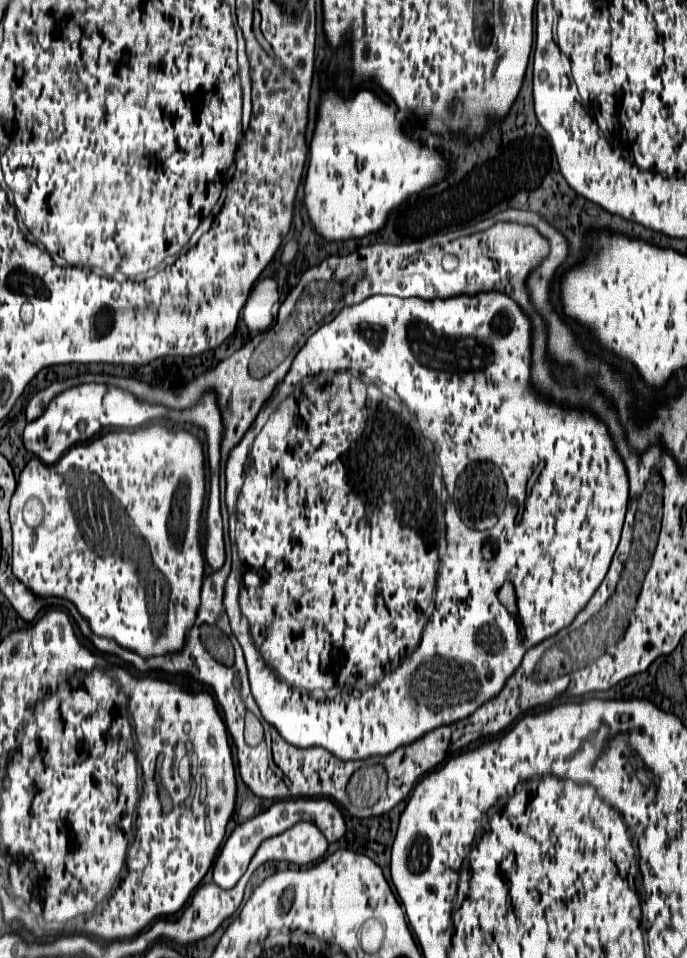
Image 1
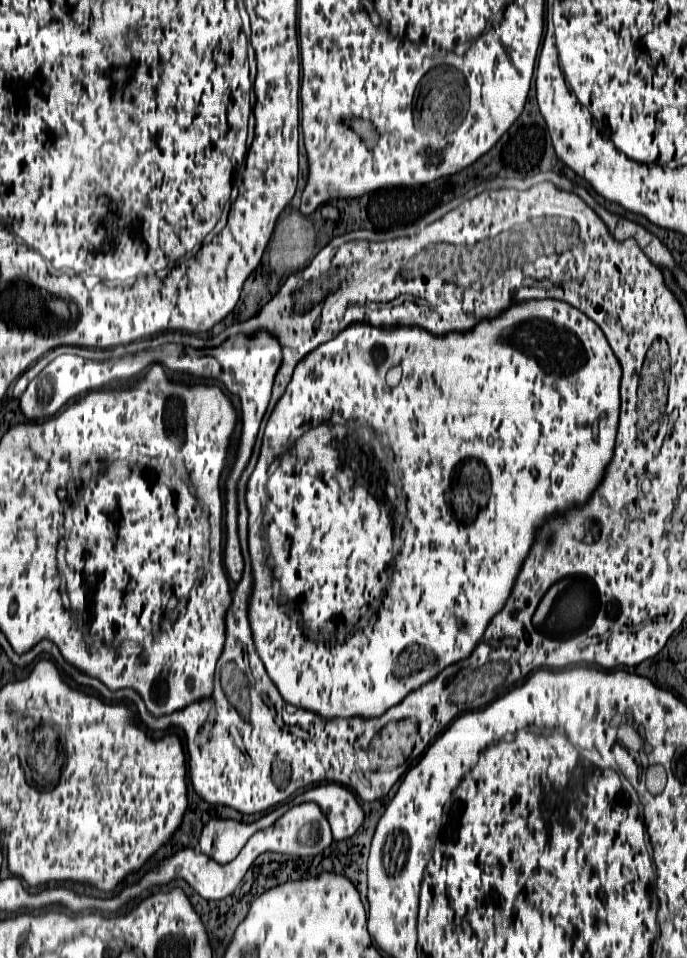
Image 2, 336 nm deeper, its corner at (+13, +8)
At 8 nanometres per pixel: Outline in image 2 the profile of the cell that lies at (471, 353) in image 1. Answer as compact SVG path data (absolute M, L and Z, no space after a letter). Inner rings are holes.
M559 300L515 302L507 310L501 310L495 318L479 320L467 332L447 332L441 336L431 334L421 326L399 326L399 324L373 326L367 322L353 322L335 338L319 344L313 352L309 352L295 366L295 372L291 376L291 382L287 384L285 394L279 398L268 419L257 466L249 478L245 494L249 511L248 546L253 573L253 591L249 600L248 618L257 654L263 660L265 670L273 684L277 686L283 700L287 700L287 704L291 706L309 710L325 720L331 718L371 720L379 718L383 712L397 706L409 692L431 682L447 666L469 658L477 648L479 640L483 638L487 624L507 604L515 580L523 568L523 562L527 560L535 536L543 528L543 524L555 520L559 514L565 514L565 510L585 506L593 492L603 482L605 470L613 460L615 452L615 436L621 406L619 384L621 384L621 364L615 358L611 346L607 344L607 338L603 336L601 328L591 318L583 316L583 312ZM397 362L403 368L403 378L395 388L389 388L385 384L385 374ZM327 410L331 412L331 420L325 420ZM378 431L381 431L385 440L391 444L395 452L395 464L399 466L399 470L393 464L391 448L381 442ZM333 434L337 438L333 438ZM270 466L271 468L273 466L273 471L270 471ZM407 500L411 500L411 504L407 504ZM405 516L407 528L403 528L405 542L403 546L399 534ZM264 541L267 551L264 548ZM401 548L403 556L399 556ZM397 556L399 564L395 564L393 568ZM389 586L391 592L387 592ZM385 596L387 600L383 600ZM381 606L383 612L379 612ZM290 608L297 614L297 618L290 619L288 616ZM377 614L379 620L371 624L371 620ZM369 624L371 628L367 628ZM303 628L315 634L319 642L307 640Z

